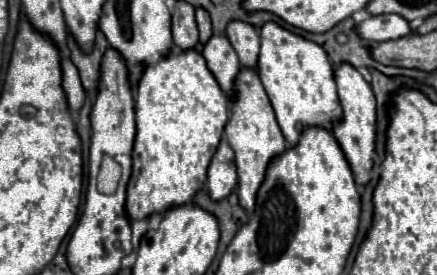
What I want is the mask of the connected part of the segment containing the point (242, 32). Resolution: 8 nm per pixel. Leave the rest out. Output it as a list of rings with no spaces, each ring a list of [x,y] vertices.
[[[229,22],[227,38],[237,52],[241,66],[243,68],[257,68],[259,46],[261,46],[257,28],[247,24],[247,22]]]

